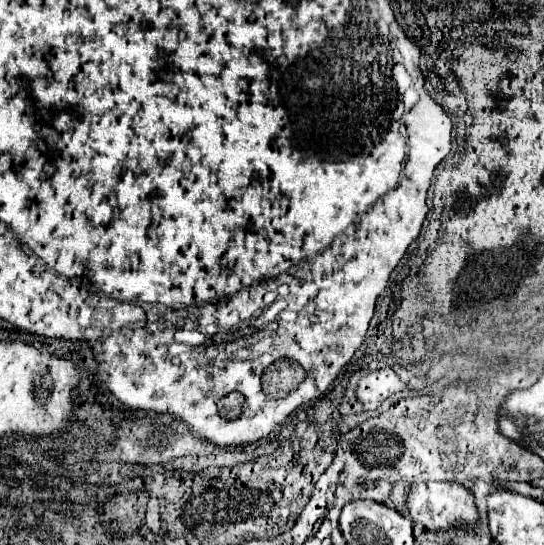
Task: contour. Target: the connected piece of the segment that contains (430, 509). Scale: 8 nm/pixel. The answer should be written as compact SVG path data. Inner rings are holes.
M426 481L426 483L414 483L410 485L410 491L406 495L406 509L414 521L420 521L426 529L442 529L450 527L454 523L476 523L476 507L474 507L474 497L472 493L462 487L460 483L436 483L436 481Z

